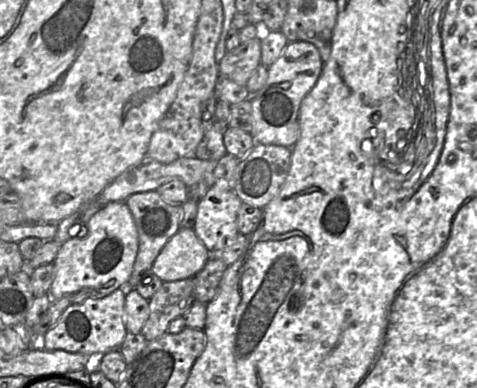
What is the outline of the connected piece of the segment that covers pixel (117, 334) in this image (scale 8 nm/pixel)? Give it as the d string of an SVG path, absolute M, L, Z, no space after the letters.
M116 289L103 298L88 298L71 304L62 313L57 323L40 339L40 347L46 350L64 350L99 357L121 346L126 334L124 305L126 293Z

